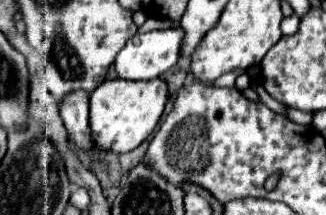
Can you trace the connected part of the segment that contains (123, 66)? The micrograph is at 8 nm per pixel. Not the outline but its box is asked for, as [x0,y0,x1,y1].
[116,27,184,79]

